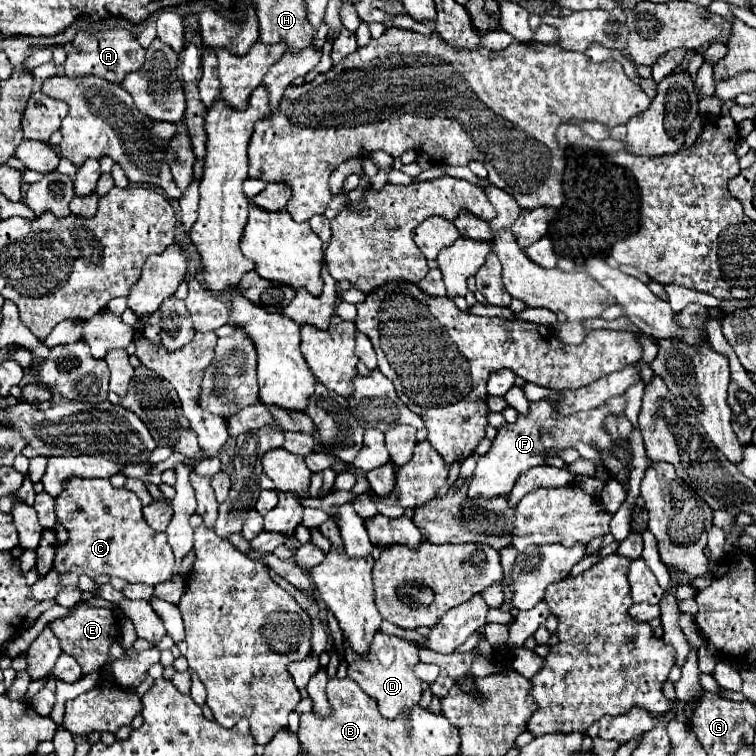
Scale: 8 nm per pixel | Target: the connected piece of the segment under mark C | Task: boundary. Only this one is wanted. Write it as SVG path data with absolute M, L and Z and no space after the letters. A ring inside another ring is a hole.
M69 477L55 499L55 513L59 523L69 531L65 543L55 543L53 567L59 573L59 585L77 587L79 575L121 577L129 583L157 585L169 581L175 559L165 533L153 531L143 519L143 505L139 497L125 489L113 487L109 479Z

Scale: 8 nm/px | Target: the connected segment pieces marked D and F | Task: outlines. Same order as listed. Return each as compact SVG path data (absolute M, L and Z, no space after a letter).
M377 633L371 651L367 655L355 655L351 647L345 643L345 661L347 661L347 677L359 683L365 693L369 693L379 707L379 713L385 719L397 719L399 715L409 715L411 709L419 703L421 699L421 681L415 677L413 667L419 663L419 649L415 643L389 637L385 633Z
M531 403L529 415L527 417L519 415L517 423L499 429L499 435L493 441L491 451L477 459L477 469L467 487L467 499L475 499L475 497L493 499L499 495L507 495L511 491L511 487L515 485L515 479L523 471L543 465L545 459L553 457L551 455L553 451L569 449L577 441L583 441L589 445L595 443L599 449L607 451L611 447L611 439L609 439L607 431L603 429L603 421L605 421L603 409L583 411L579 415L571 415L571 419L559 419L559 415L555 415L555 407L551 407L551 403Z

